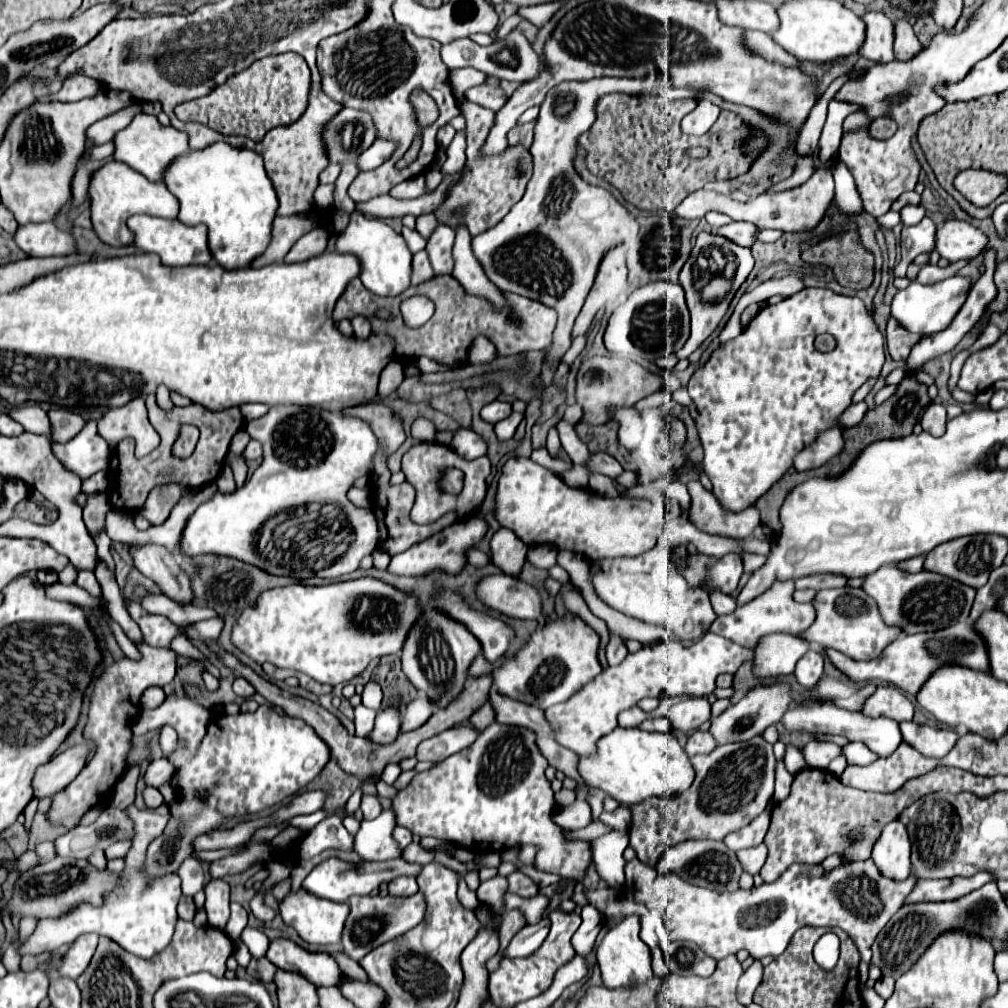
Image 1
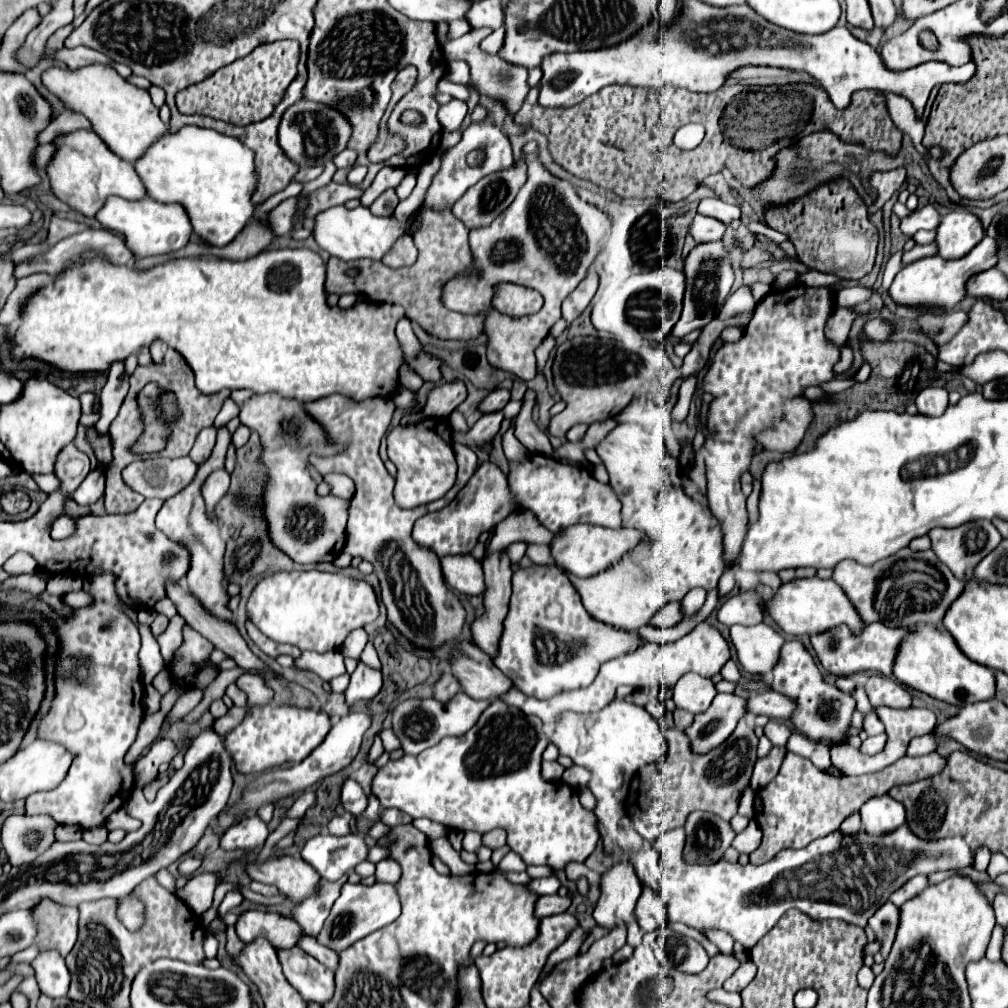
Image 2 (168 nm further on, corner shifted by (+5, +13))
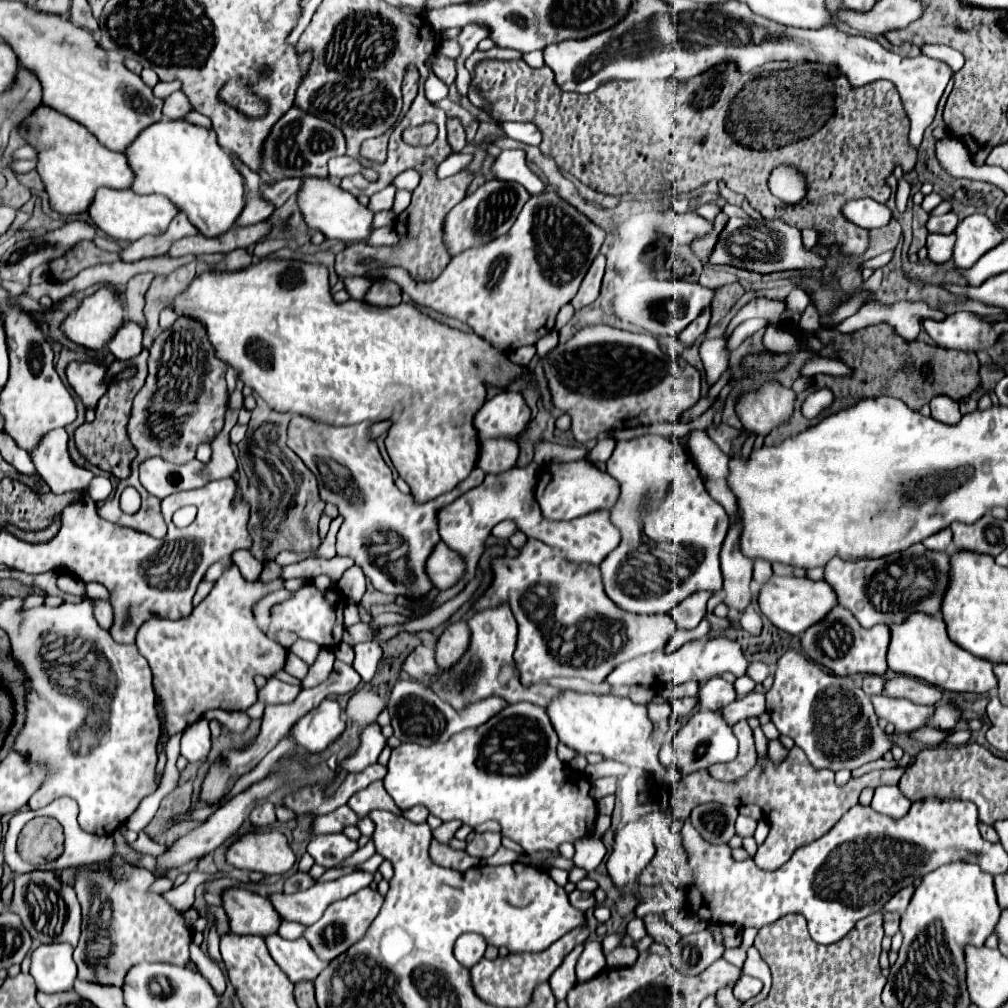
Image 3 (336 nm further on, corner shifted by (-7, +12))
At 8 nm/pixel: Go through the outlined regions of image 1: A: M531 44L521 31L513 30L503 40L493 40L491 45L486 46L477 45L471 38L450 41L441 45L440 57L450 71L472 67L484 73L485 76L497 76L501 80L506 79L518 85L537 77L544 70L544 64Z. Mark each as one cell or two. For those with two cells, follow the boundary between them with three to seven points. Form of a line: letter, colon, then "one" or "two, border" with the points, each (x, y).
A: one

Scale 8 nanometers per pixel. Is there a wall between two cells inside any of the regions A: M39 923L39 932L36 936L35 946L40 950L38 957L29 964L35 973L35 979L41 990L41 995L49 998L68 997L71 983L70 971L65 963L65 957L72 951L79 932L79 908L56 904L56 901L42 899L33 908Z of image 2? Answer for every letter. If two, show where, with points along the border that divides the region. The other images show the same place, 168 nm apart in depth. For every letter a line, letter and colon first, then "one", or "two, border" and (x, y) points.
A: two, border (40, 951), (55, 949), (64, 957)

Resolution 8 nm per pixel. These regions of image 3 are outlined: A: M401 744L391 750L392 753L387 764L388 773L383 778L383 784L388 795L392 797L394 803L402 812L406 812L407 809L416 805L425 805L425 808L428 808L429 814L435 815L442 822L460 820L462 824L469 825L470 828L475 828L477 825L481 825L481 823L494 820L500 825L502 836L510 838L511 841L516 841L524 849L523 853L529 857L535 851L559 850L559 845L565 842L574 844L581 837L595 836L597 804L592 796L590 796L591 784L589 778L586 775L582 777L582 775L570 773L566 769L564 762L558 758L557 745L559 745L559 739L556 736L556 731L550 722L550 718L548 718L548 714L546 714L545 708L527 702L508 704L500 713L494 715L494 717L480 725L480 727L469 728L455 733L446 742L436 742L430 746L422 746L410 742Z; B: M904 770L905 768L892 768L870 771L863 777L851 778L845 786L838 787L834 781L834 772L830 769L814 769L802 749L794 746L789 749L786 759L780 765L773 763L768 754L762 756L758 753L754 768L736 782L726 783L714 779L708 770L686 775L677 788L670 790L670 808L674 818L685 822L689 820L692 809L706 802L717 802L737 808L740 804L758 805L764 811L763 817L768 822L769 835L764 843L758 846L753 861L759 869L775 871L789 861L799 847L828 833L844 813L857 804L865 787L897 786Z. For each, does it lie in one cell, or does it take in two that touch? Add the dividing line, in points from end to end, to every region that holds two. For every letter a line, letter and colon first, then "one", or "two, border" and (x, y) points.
A: one
B: one

